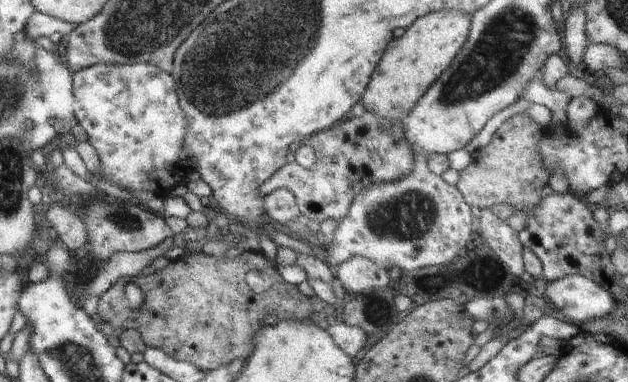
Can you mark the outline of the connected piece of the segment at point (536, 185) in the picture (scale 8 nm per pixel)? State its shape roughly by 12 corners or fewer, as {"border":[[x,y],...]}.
{"border":[[507,119],[472,154],[456,189],[476,212],[530,212],[549,173],[543,129]]}

